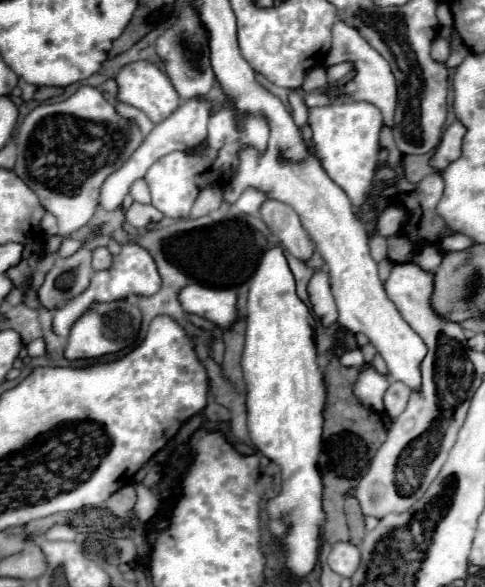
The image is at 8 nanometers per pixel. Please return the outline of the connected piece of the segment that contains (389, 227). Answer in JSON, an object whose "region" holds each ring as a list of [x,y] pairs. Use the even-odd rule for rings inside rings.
{"region":[[[390,205],[378,219],[378,233],[382,237],[390,237],[390,235],[396,235],[404,223],[408,221],[408,211],[404,209],[404,205]]]}

